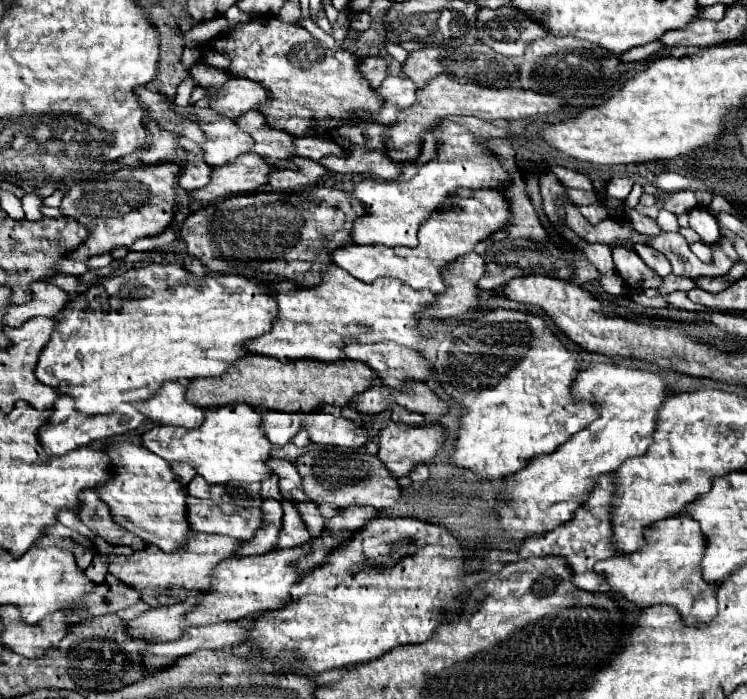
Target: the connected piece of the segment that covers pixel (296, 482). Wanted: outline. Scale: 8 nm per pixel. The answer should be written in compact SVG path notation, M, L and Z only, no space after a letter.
M268 459L268 467L272 467L272 473L278 475L280 493L284 499L290 497L290 491L296 487L302 487L302 477L298 475L296 467L286 459Z

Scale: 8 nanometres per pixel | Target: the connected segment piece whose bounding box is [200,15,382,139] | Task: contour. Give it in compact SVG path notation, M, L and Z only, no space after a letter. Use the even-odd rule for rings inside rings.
M274 15L256 17L246 25L232 27L210 39L202 45L200 63L226 71L232 77L260 83L268 93L268 99L258 107L266 117L266 125L294 137L320 135L330 139L328 131L340 123L352 121L354 109L378 111L382 105L376 89L360 77L360 63L350 51L330 49L312 39L298 23L284 23ZM310 119L318 119L318 125L312 127Z

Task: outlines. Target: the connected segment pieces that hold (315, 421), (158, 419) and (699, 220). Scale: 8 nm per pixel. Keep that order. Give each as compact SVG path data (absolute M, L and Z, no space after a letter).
M304 413L302 429L308 431L312 443L358 449L368 441L368 433L350 419L330 413Z
M164 383L154 397L138 403L138 411L158 425L198 427L204 421L204 409L186 399L182 383Z
M694 207L690 213L690 227L700 235L702 243L706 245L716 245L720 241L720 227L716 217L704 209L704 207Z

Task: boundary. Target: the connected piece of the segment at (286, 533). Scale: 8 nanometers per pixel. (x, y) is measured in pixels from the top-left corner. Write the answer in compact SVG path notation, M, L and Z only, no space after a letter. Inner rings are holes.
M282 501L282 507L284 507L284 519L282 519L282 529L280 529L280 535L276 541L276 549L300 547L300 545L308 543L312 537L310 537L308 529L304 527L296 505L290 501Z

